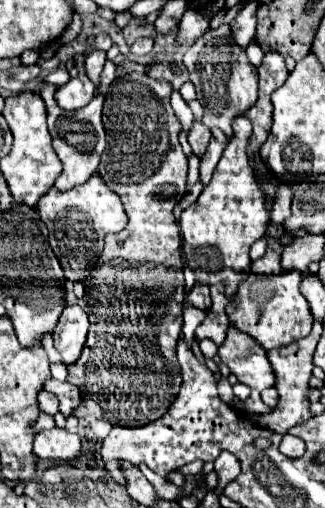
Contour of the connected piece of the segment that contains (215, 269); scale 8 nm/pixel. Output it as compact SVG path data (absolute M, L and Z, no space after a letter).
M238 116L238 120L234 120L234 136L214 170L210 184L204 188L200 198L180 214L178 220L184 238L184 260L194 270L196 284L224 284L224 296L228 300L234 300L238 286L248 278L248 250L256 240L260 240L270 222L264 206L266 198L262 196L248 162L246 148L250 134L250 120Z

